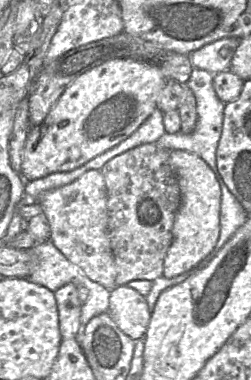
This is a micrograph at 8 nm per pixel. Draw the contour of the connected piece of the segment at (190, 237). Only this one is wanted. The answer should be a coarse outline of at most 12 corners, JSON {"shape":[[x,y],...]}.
{"shape":[[175,149],[181,190],[163,275],[199,265],[220,232],[221,190],[198,155]]}

